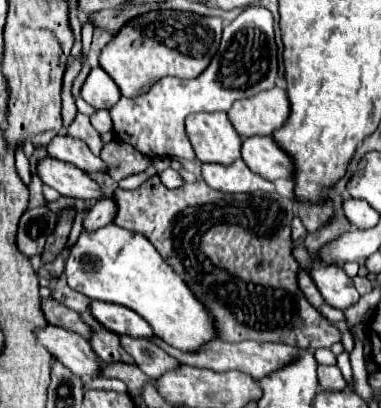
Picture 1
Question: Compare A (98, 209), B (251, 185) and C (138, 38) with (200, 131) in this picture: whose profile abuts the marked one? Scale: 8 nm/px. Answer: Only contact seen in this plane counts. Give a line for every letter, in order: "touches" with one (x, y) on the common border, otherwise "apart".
A: apart
B: touches (221, 163)
C: apart

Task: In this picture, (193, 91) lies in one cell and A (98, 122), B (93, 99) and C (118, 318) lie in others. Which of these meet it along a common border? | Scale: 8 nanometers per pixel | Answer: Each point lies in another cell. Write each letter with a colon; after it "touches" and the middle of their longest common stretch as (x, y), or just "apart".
A: touches (111, 120)
B: touches (115, 104)
C: apart

